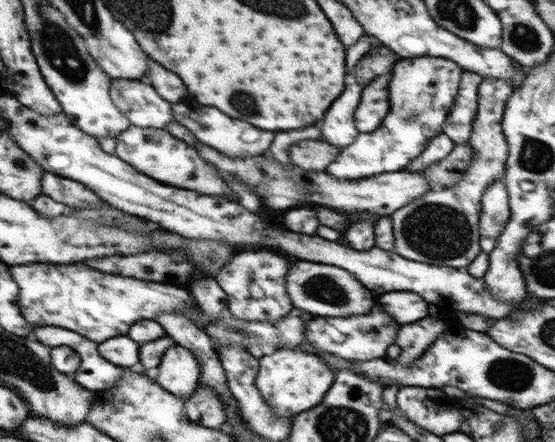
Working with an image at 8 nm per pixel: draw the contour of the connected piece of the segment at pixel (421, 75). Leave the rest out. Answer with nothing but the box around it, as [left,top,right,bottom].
[325,57,463,181]

